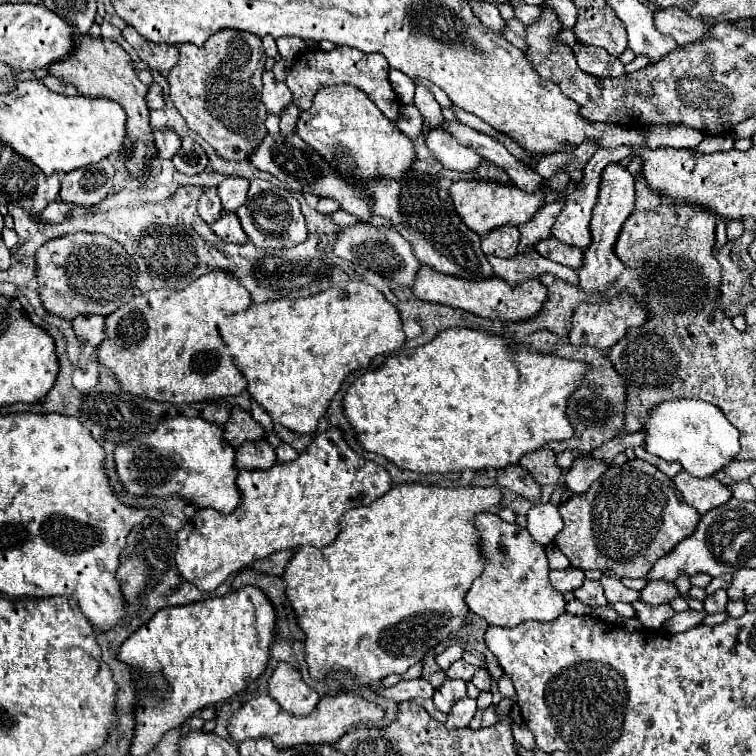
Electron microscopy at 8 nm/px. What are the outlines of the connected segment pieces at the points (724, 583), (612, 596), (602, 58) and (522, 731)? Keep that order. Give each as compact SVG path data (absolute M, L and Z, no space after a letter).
M718 576L718 578L714 578L714 580L706 586L706 594L710 596L710 594L714 594L714 592L720 590L720 588L728 588L730 582L732 582L732 576Z
M602 576L600 582L604 586L604 596L608 598L610 604L614 604L614 602L636 602L636 600L640 600L640 592L626 588L618 578L606 578L606 576Z
M578 42L574 46L574 56L578 66L592 76L598 76L598 78L624 76L624 64L618 58L610 56L604 48Z
M512 724L512 734L514 734L514 740L522 746L522 748L526 748L528 752L532 752L532 754L536 754L536 742L534 742L534 736L532 736L532 732L530 732L530 728L526 726L526 724Z

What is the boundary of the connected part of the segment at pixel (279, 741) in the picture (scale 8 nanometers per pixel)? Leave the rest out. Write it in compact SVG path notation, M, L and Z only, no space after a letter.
M340 688L338 694L334 696L326 696L318 702L318 706L306 714L306 716L294 716L288 714L286 710L278 708L278 702L272 696L256 696L250 702L246 702L236 716L232 716L230 724L228 724L228 732L232 736L232 740L242 742L246 738L260 738L260 736L268 736L278 748L290 748L296 744L334 744L338 742L344 732L348 732L350 728L362 724L362 722L382 722L384 720L384 708L368 702L362 696L356 696L352 692L346 692L344 688Z

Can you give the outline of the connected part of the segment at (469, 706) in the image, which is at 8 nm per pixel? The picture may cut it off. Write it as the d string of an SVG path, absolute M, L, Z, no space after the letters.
M464 698L464 700L458 700L450 714L448 714L448 720L446 720L446 728L448 730L454 730L454 728L466 728L470 724L470 720L474 718L476 714L476 700L472 698Z

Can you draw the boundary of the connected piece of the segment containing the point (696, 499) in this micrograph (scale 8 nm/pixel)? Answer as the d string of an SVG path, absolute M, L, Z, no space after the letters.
M682 470L676 474L674 482L676 482L678 490L682 492L682 498L690 506L694 506L700 514L706 514L708 510L712 510L732 498L732 492L716 478L696 480L696 478L688 476L686 470Z

